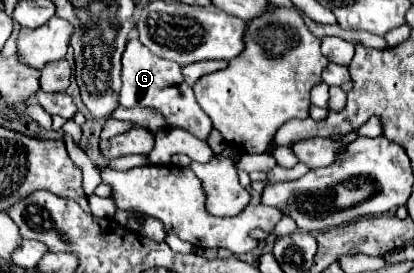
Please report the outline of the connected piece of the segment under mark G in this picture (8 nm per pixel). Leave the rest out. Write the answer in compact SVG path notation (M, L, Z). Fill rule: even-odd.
M130 38L126 44L126 50L122 54L120 106L124 106L124 108L132 108L132 106L156 108L166 116L168 126L182 126L202 140L206 140L206 136L212 130L210 118L198 106L192 88L182 78L182 68L176 66L176 62L156 58L138 38Z

